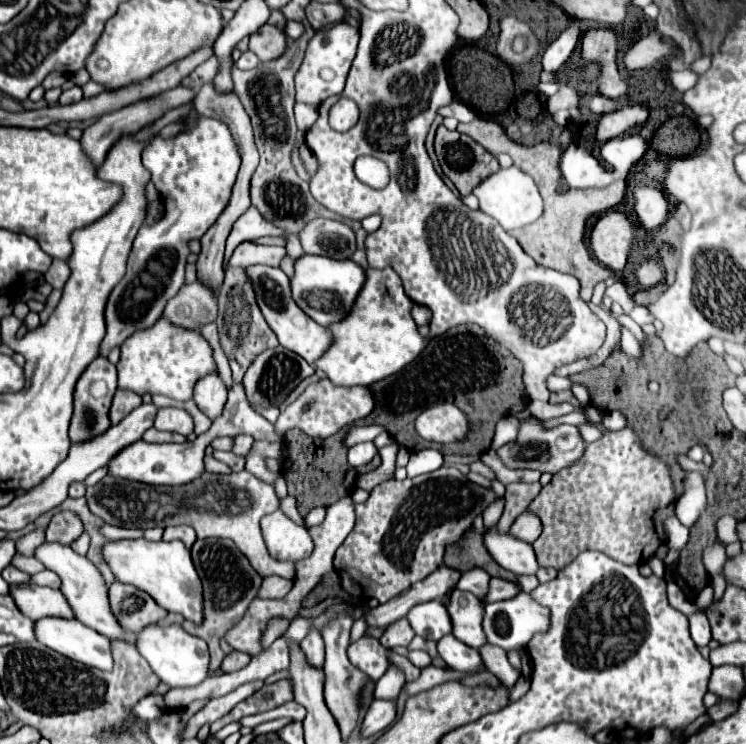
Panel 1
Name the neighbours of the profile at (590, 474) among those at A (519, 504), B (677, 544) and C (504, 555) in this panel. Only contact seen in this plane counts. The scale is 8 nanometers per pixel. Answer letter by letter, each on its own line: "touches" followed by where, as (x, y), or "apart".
A: touches (534, 498)
B: touches (665, 529)
C: touches (535, 555)

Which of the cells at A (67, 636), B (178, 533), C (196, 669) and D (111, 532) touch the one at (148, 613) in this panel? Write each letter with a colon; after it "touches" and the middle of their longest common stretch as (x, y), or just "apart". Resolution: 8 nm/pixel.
A: apart
B: apart
C: touches (147, 625)
D: apart

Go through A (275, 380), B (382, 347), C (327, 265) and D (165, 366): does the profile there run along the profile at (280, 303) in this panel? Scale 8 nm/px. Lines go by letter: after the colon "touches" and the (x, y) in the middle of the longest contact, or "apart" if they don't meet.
A: touches (298, 355)
B: touches (328, 348)
C: touches (302, 308)
D: apart

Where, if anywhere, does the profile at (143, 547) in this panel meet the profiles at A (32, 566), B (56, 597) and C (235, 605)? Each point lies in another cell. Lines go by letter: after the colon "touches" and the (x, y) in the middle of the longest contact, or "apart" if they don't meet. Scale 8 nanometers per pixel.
A: apart
B: apart
C: touches (202, 592)

